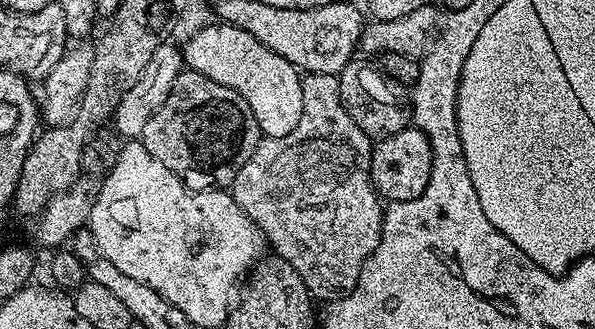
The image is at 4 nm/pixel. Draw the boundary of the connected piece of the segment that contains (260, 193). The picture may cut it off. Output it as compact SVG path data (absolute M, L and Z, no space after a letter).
M304 73L297 128L288 134L260 137L253 156L241 164L241 172L229 187L235 203L253 220L266 245L297 270L312 299L328 303L349 293L363 273L365 260L381 240L384 207L375 193L372 145L370 136L357 128L353 116L341 104L338 74Z

